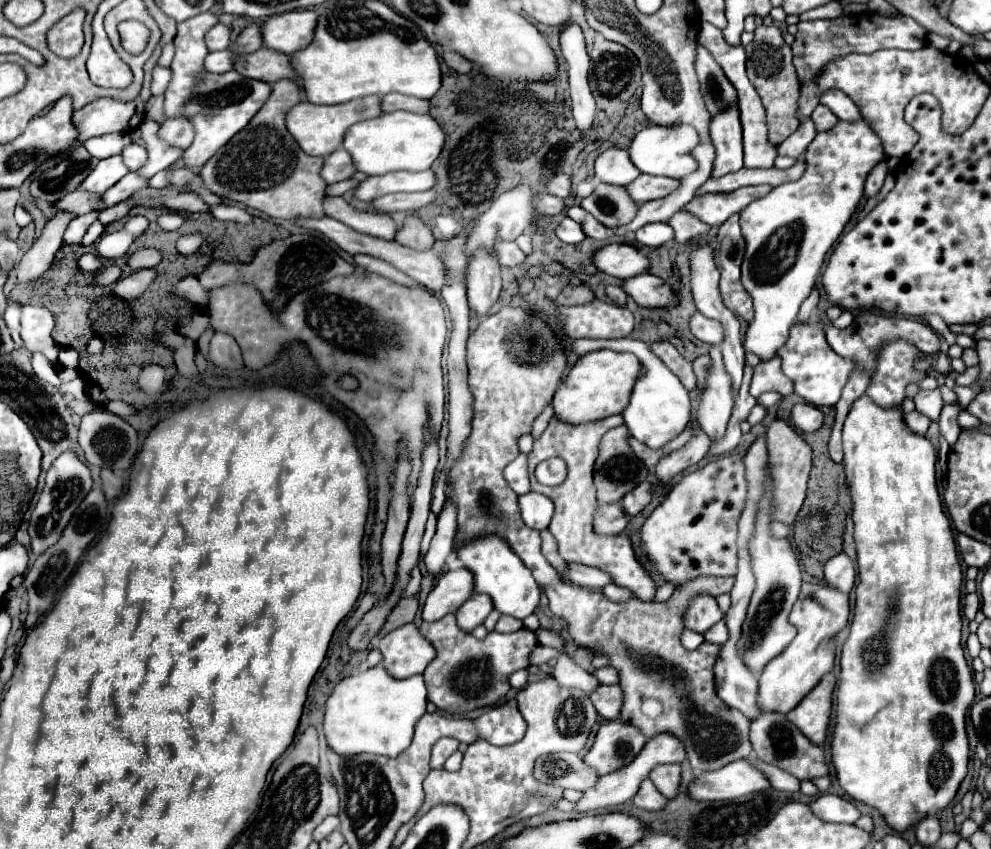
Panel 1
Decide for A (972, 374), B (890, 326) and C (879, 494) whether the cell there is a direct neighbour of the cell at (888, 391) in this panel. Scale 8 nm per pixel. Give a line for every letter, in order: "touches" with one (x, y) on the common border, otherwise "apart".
A: apart
B: touches (880, 352)
C: touches (880, 404)

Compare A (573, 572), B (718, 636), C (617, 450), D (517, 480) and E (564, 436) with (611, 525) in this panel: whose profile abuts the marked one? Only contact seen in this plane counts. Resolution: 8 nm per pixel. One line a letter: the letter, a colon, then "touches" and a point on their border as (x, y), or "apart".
A: apart
B: apart
C: touches (607, 503)
D: apart
E: touches (596, 532)

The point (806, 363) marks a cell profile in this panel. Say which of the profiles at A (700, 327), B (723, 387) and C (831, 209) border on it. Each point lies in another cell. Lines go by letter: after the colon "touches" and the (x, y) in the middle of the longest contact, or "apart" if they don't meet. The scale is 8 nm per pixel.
A: apart
B: apart
C: touches (787, 338)

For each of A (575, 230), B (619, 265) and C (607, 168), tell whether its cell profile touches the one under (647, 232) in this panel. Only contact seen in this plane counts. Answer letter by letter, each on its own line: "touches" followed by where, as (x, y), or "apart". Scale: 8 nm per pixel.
A: apart
B: touches (639, 246)
C: apart

